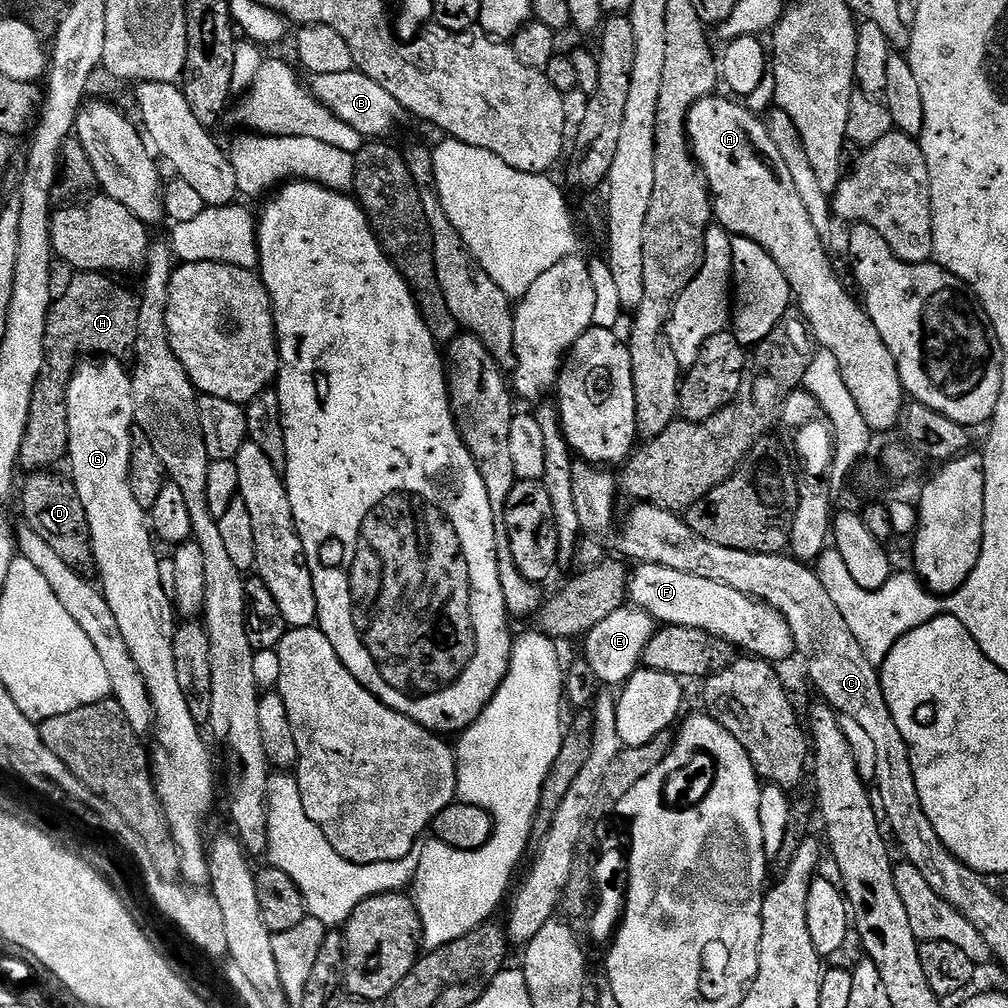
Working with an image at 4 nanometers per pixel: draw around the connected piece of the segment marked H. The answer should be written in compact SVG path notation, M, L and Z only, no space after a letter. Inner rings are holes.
M75 271L72 274L70 282L67 284L62 296L60 295L53 301L52 309L48 312L48 321L46 322L46 338L44 339L44 370L40 373L40 380L36 383L36 389L32 395L32 405L30 406L30 414L28 415L28 425L26 426L26 434L22 438L22 446L20 447L20 462L19 467L25 468L25 473L31 474L41 470L51 469L56 466L60 460L65 459L68 450L68 438L69 438L69 424L68 424L68 406L67 406L67 390L69 384L69 378L72 377L75 372L76 365L81 361L81 358L88 358L91 356L103 356L106 358L122 358L123 355L128 352L131 353L137 342L138 332L138 306L139 299L134 292L130 292L128 289L116 284L109 275L101 272L82 272Z

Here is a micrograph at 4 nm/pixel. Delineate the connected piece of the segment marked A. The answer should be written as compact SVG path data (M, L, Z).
M720 95L699 100L689 110L687 122L692 155L712 195L715 223L732 236L756 240L778 262L778 270L786 274L793 297L798 298L799 315L808 323L813 341L834 354L838 370L842 370L842 382L850 389L854 406L862 410L862 418L876 434L896 428L904 415L906 393L894 354L882 342L882 334L878 334L878 326L874 326L863 303L857 297L855 300L836 277L824 249L825 237L814 230L814 222L810 222L810 214L806 214L806 206L798 198L794 178L790 178L778 146L774 146L767 123L743 108L743 103Z

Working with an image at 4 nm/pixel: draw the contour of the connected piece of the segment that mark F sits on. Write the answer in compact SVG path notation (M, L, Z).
M637 563L628 577L628 600L635 607L641 608L643 612L649 612L652 619L661 625L706 630L718 638L727 640L737 649L744 648L740 650L762 660L769 662L788 660L796 652L796 643L792 637L788 619L781 612L738 590L730 590L730 586L722 586L722 582L710 582L710 578L698 578L695 574L682 574L682 570L670 570L670 566Z

